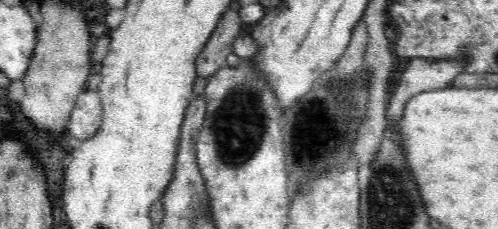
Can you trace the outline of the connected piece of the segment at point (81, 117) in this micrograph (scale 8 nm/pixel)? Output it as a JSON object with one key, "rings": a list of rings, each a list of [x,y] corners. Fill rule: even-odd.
{"rings":[[[88,86],[76,98],[67,130],[77,139],[88,140],[100,128],[102,115],[103,104],[100,95],[94,86]]]}

